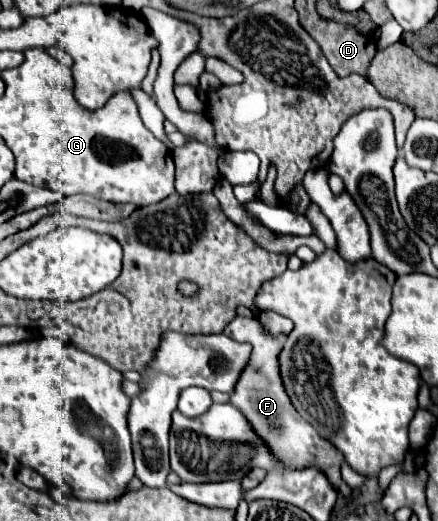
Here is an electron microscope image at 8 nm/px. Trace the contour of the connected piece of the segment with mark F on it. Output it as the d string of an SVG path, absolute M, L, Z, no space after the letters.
M236 316L224 328L224 334L236 342L252 344L250 359L234 386L234 392L230 394L230 402L244 414L254 434L260 436L268 450L276 456L280 470L304 470L316 466L326 474L336 492L340 492L344 498L352 498L352 488L340 476L340 464L344 462L342 452L338 452L326 438L322 438L312 426L308 426L308 422L296 412L284 390L278 354L286 342L286 334L272 336L254 316L252 318Z

